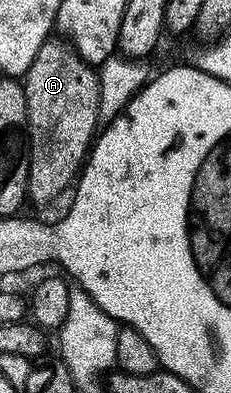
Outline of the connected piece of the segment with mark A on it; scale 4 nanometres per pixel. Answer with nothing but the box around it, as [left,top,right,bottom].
[24,39,100,204]

